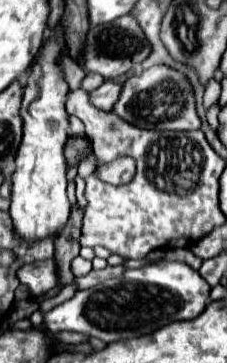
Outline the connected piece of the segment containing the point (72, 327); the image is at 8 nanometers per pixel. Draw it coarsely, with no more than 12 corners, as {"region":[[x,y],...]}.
{"region":[[186,263],[128,269],[44,313],[106,343],[196,319],[210,285]]}

